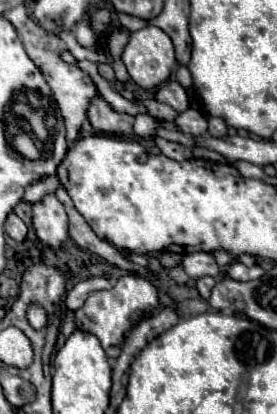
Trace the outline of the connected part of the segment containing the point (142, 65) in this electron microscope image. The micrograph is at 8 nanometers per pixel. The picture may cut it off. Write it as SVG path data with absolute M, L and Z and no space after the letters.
M157 26L133 32L121 60L135 84L145 90L165 84L173 66L177 66L171 38Z

